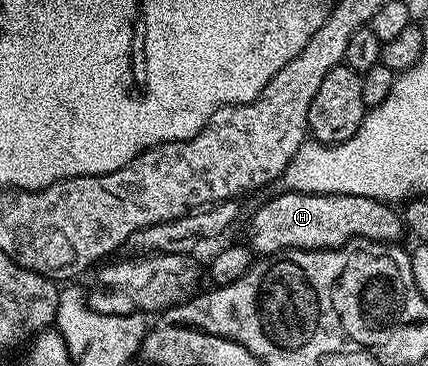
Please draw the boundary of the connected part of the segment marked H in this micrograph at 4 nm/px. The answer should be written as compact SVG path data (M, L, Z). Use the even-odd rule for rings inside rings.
M282 192L269 198L247 225L245 241L256 255L282 253L285 249L339 249L358 237L395 243L405 233L400 210L386 201L344 193Z

